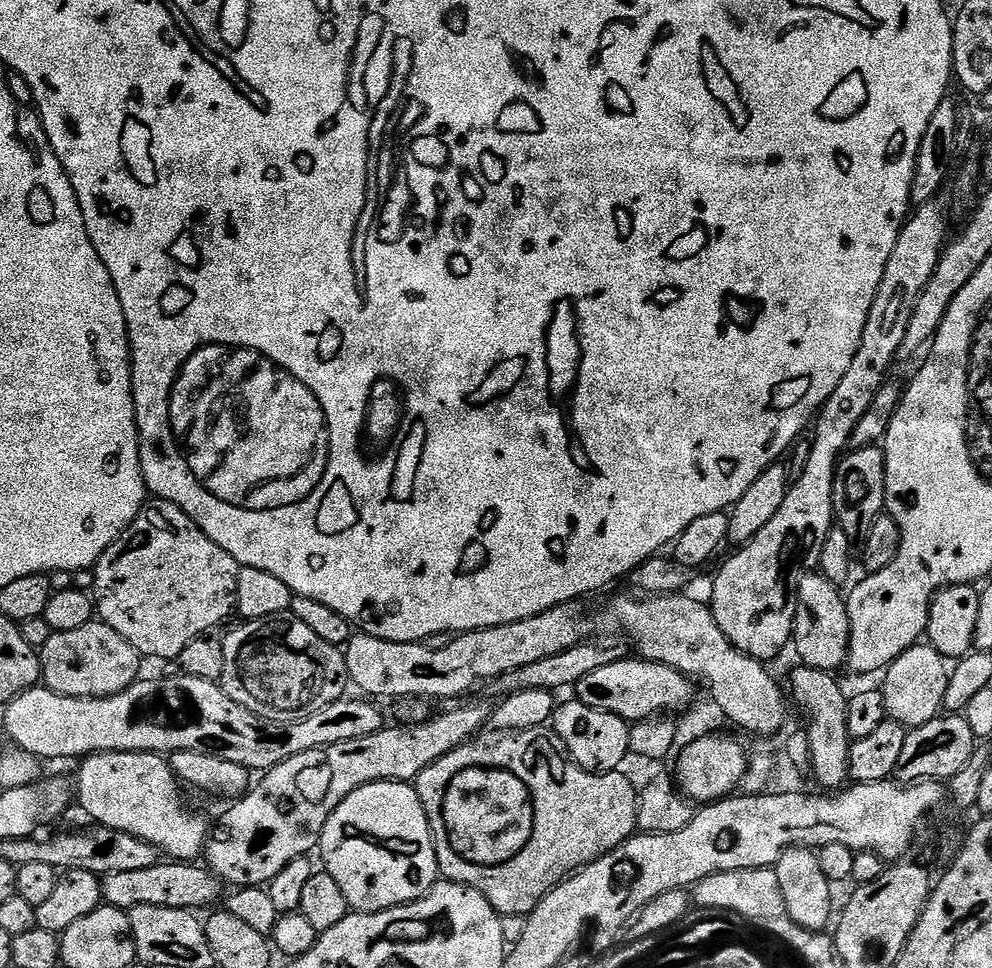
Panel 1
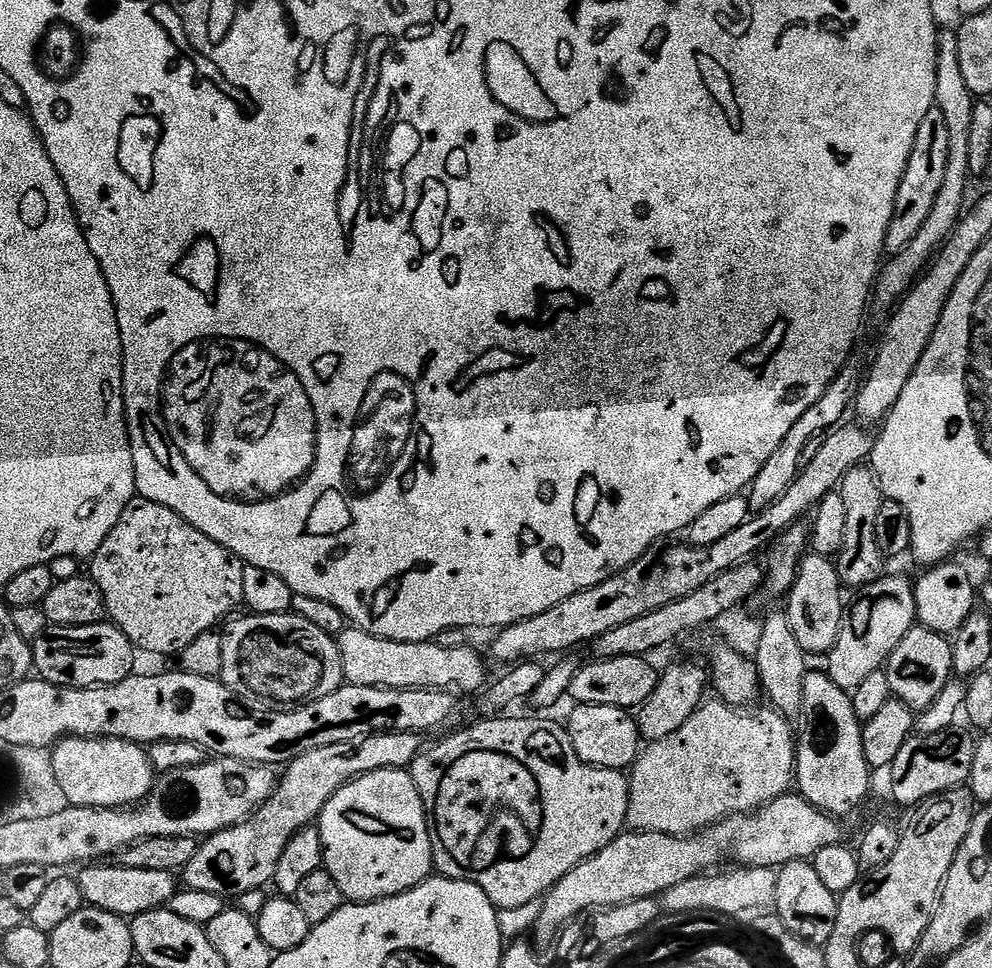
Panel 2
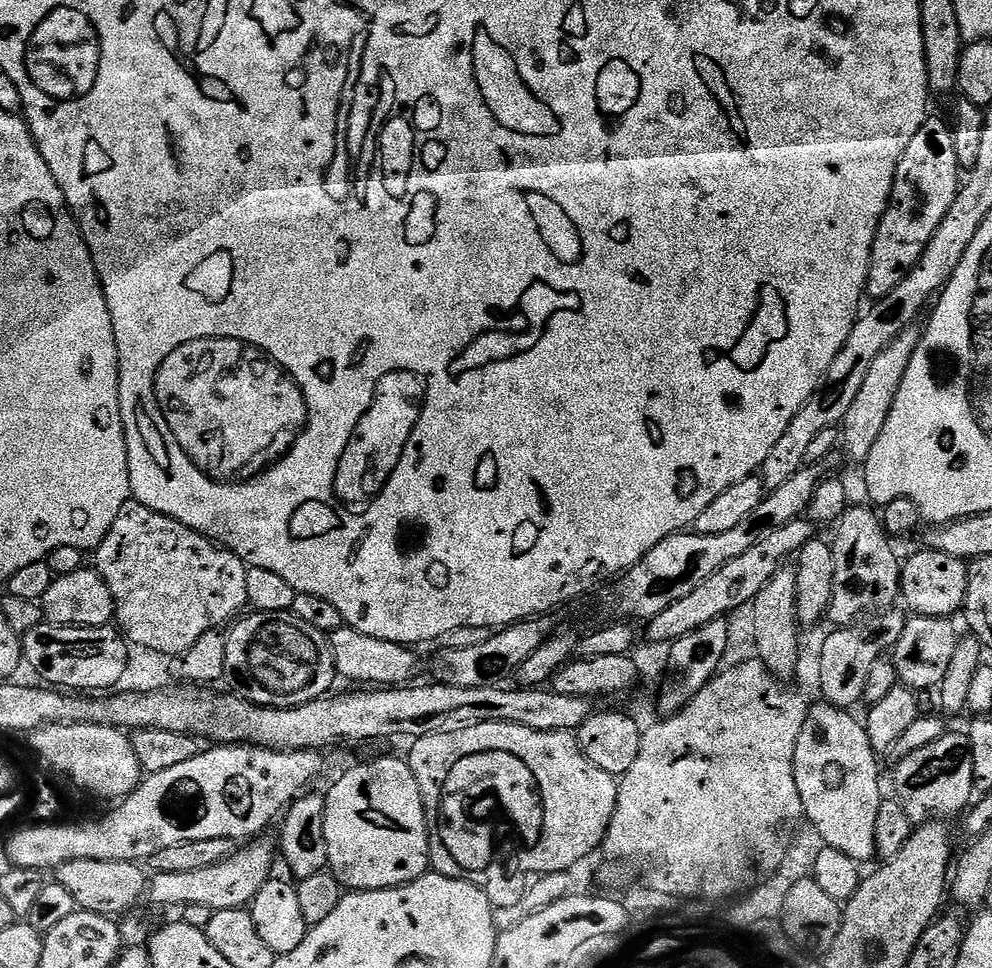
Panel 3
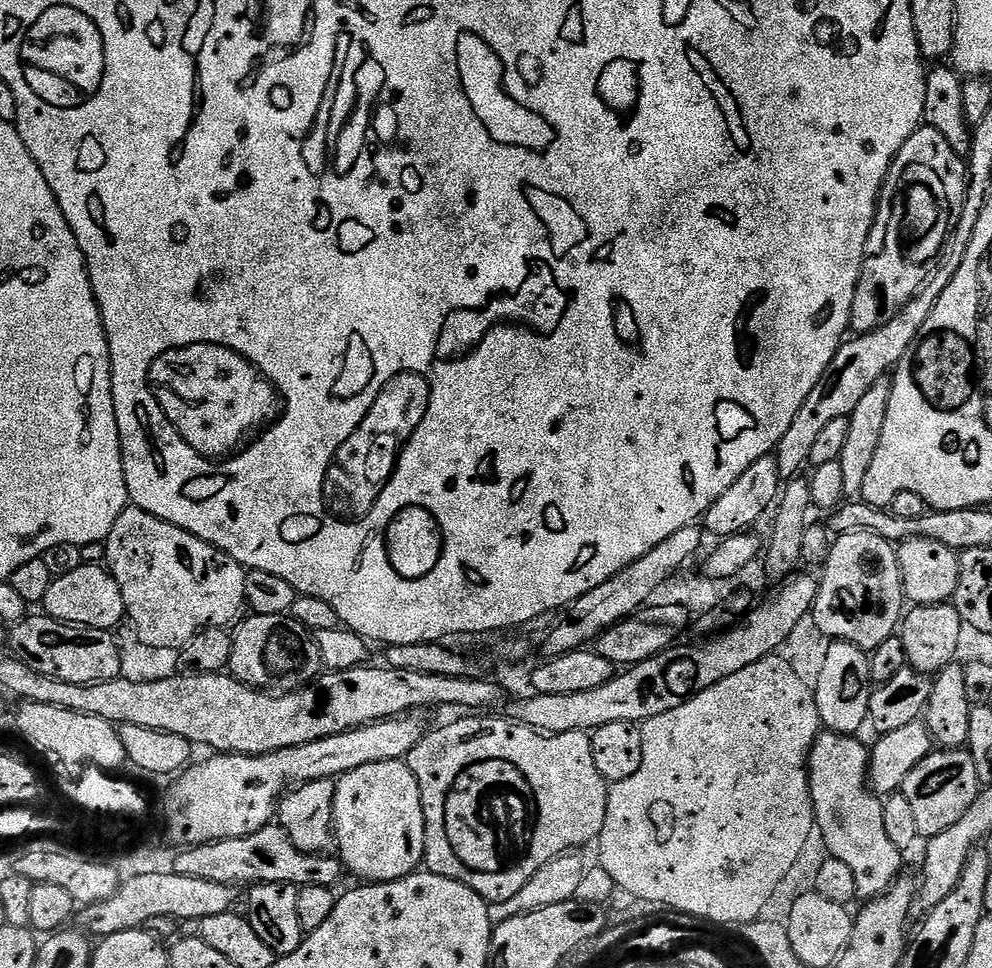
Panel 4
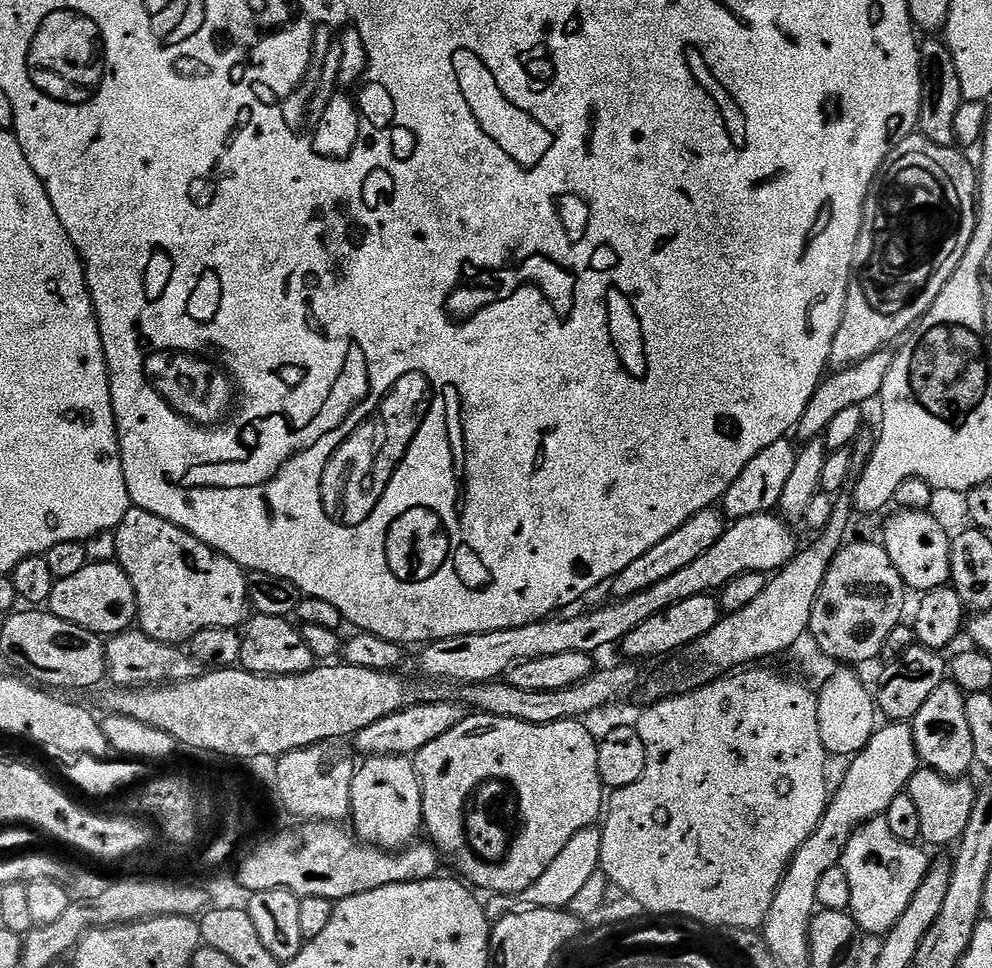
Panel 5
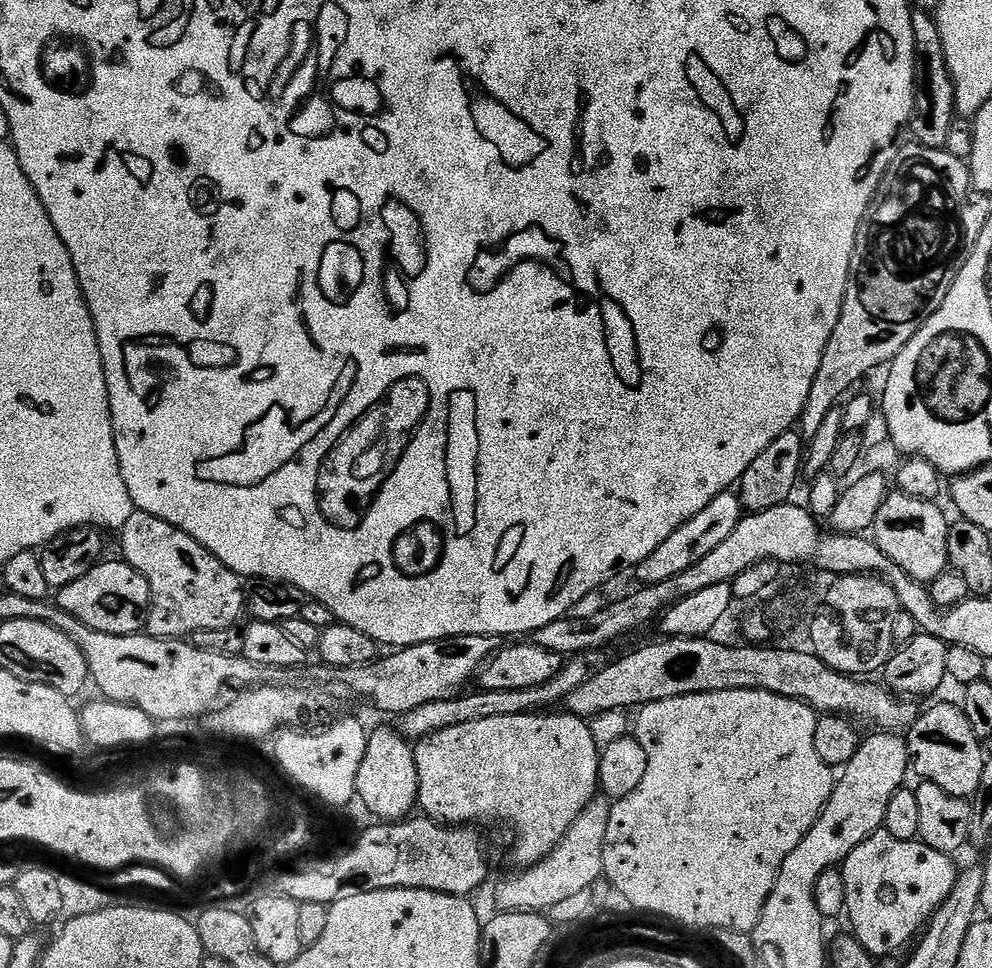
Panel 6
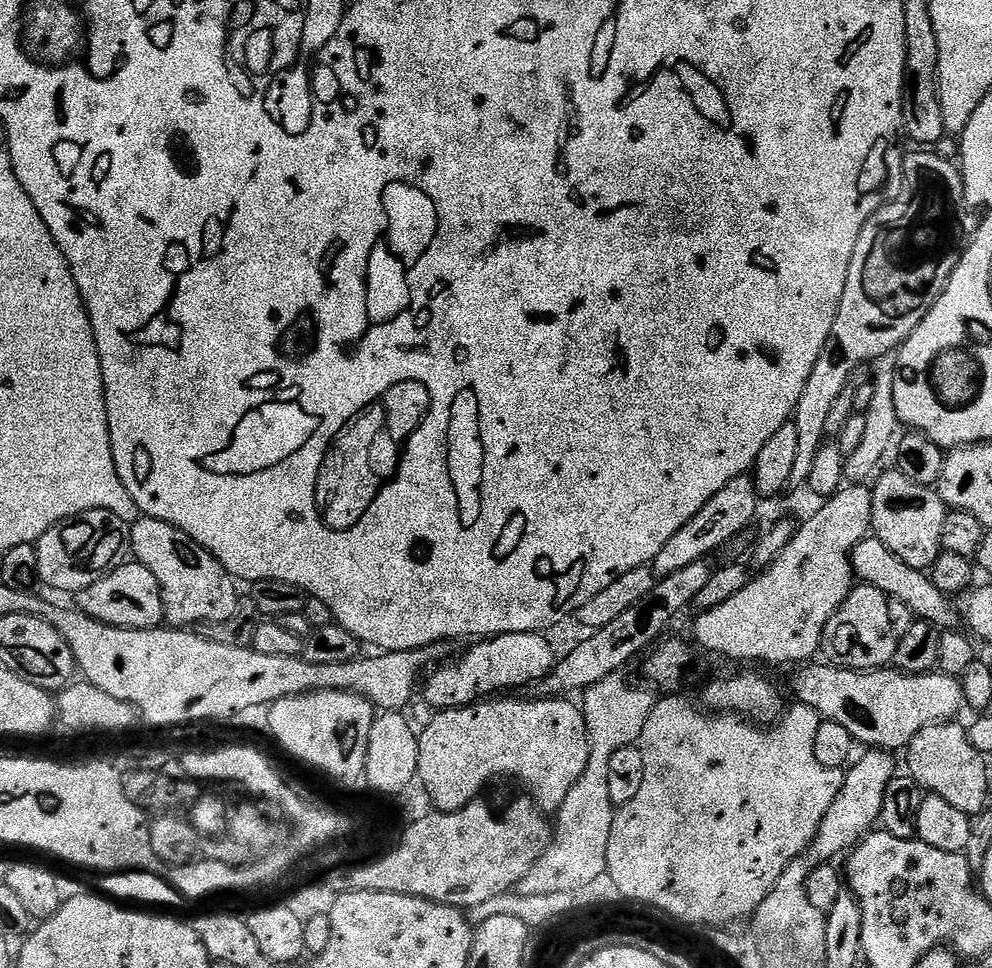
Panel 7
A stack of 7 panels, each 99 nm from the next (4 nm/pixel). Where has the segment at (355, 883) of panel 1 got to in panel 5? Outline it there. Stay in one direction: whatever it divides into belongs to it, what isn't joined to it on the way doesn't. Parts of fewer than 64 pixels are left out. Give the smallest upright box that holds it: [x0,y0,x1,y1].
[350,756,424,850]

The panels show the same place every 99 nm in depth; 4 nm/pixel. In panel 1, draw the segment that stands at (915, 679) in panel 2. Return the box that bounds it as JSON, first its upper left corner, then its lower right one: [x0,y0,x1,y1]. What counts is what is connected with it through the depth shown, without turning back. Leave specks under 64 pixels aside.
[882,642,950,730]

